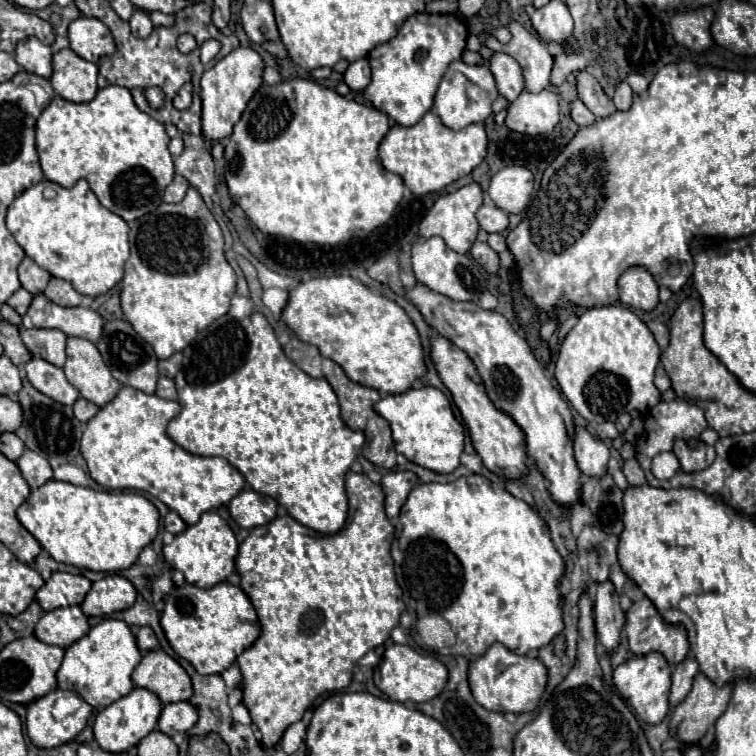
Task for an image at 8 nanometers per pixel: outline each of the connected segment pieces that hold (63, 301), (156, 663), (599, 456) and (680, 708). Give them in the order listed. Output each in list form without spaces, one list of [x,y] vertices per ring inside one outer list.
[[[51,278],[43,294],[47,300],[59,306],[79,306],[83,300],[83,296],[67,280],[61,280],[61,278]]]
[[[151,650],[143,656],[133,672],[133,682],[157,694],[163,704],[189,700],[193,696],[191,678],[181,664],[163,650]]]
[[[575,426],[575,460],[583,474],[587,476],[603,476],[607,472],[607,460],[609,460],[609,448],[603,440],[595,438],[587,428]]]
[[[699,672],[693,678],[691,692],[673,710],[673,716],[671,716],[671,736],[677,736],[679,740],[689,742],[689,744],[697,742],[699,738],[703,738],[703,734],[707,732],[707,728],[711,724],[715,724],[715,720],[725,712],[729,698],[731,698],[731,684],[725,684],[723,688],[719,688],[705,674]]]

